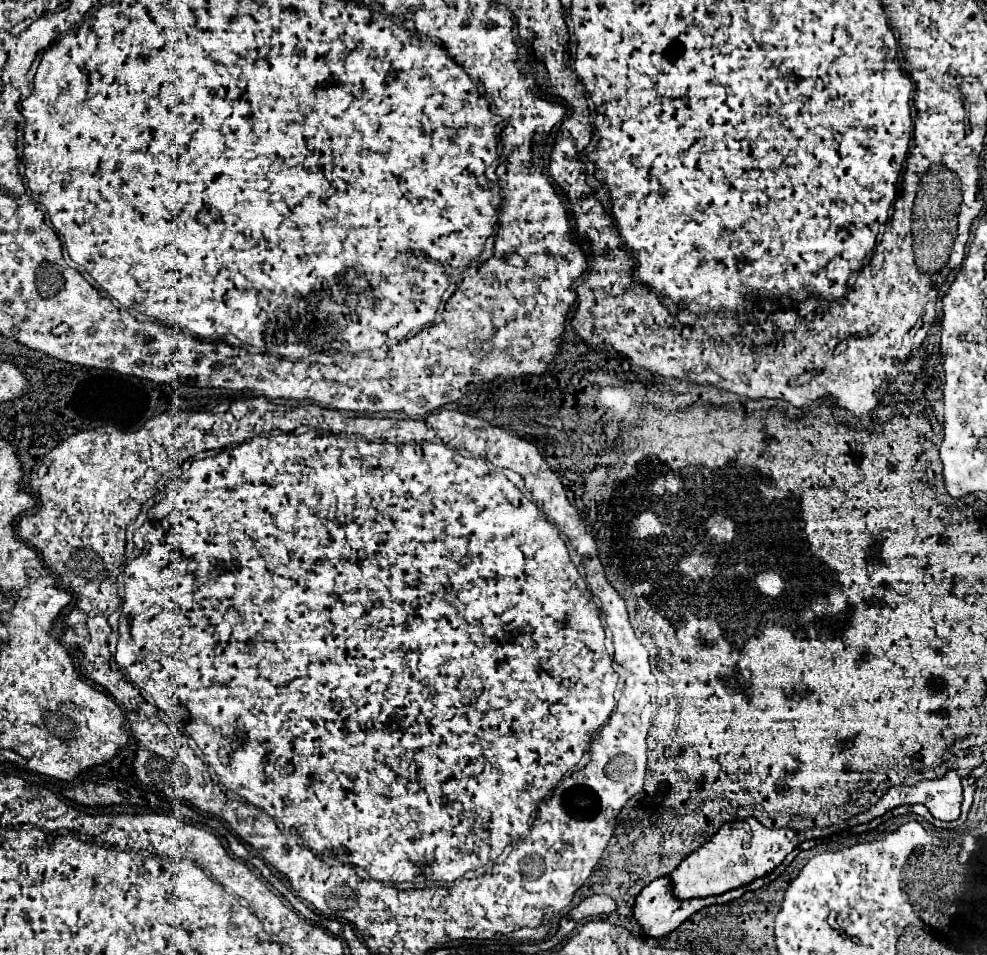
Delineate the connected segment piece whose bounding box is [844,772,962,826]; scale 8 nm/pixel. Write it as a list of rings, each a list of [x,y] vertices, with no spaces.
[[[946,772],[940,780],[928,780],[928,782],[920,782],[916,786],[894,786],[890,788],[876,806],[872,806],[870,810],[850,818],[844,822],[844,826],[856,826],[856,824],[862,824],[862,822],[870,822],[878,816],[882,816],[884,812],[896,808],[896,806],[902,806],[902,804],[924,804],[930,814],[938,820],[956,820],[960,816],[960,804],[962,804],[962,784],[960,784],[960,776],[956,772]]]

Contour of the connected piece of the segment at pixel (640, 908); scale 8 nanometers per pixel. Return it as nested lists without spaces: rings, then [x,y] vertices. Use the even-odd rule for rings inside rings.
[[[772,874],[770,876],[764,876],[764,878],[758,878],[746,886],[740,886],[732,892],[724,892],[720,896],[710,896],[710,898],[694,898],[694,900],[678,900],[672,896],[672,888],[670,888],[670,880],[668,878],[658,878],[654,882],[650,882],[638,896],[636,896],[636,902],[634,902],[634,920],[640,924],[640,928],[644,930],[646,936],[664,936],[664,934],[670,934],[672,930],[676,930],[684,920],[688,920],[694,912],[698,912],[700,908],[704,906],[710,906],[710,904],[724,904],[724,902],[730,902],[734,898],[740,898],[746,890],[758,890],[762,886],[766,886],[768,882],[772,880]]]

